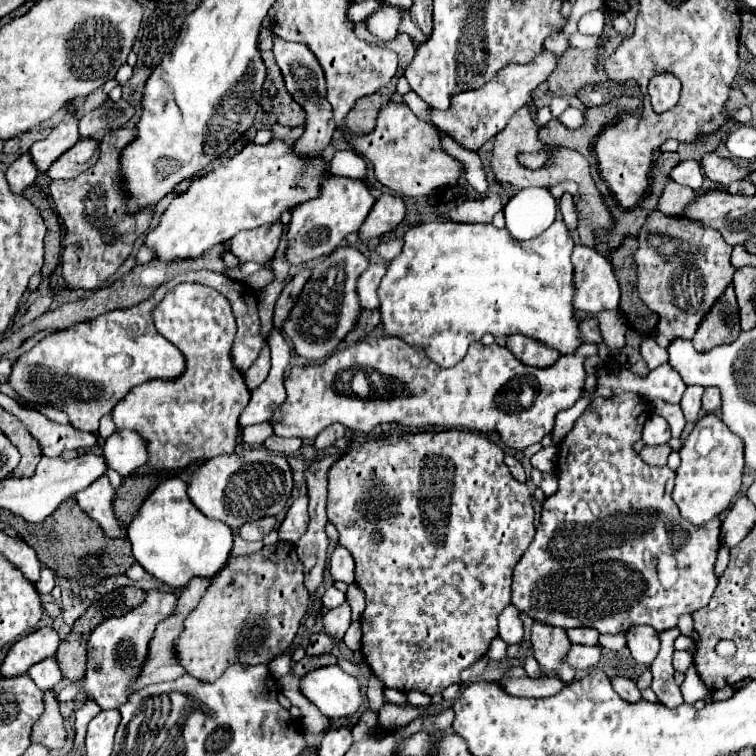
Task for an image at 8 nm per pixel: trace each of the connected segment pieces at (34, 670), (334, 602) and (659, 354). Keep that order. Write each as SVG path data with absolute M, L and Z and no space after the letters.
M48 658L48 660L42 660L40 664L34 664L30 670L28 670L28 676L36 682L38 688L42 690L52 690L56 684L60 684L64 680L60 668L58 668L58 662L56 658Z
M330 586L330 588L324 592L324 596L322 596L322 602L324 602L326 608L336 608L336 606L340 606L344 600L346 600L344 592L340 592L340 590L334 588L334 586Z
M646 338L646 340L642 342L642 356L644 356L644 360L646 360L646 364L648 364L650 370L654 370L654 368L658 368L660 364L668 362L668 352L666 352L666 348L660 348L652 338Z

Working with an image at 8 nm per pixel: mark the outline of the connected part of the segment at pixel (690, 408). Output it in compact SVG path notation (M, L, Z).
M688 386L686 388L686 392L682 396L682 402L680 402L680 408L682 408L686 420L698 420L702 392L704 392L702 386Z

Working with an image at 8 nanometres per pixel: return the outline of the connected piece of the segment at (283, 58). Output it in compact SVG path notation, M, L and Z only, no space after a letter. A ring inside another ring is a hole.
M274 36L274 46L272 46L274 58L282 70L284 82L292 98L306 110L306 132L304 136L294 144L294 150L302 156L320 156L322 150L330 144L332 134L336 130L336 124L332 120L332 106L326 100L326 82L324 82L324 72L316 60L316 56L306 48L304 44L298 42L288 42L280 36Z

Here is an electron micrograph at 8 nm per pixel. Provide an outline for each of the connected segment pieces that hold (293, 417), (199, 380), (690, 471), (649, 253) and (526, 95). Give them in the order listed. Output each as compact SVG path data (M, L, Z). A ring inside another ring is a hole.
M370 338L364 342L356 342L332 354L324 364L312 366L294 366L286 378L286 400L272 414L272 428L278 436L296 436L314 440L326 426L334 422L342 422L346 428L354 432L372 432L374 426L384 422L398 422L402 426L414 428L468 428L478 432L498 432L500 440L506 448L522 452L534 442L540 442L552 428L556 414L572 408L584 390L584 358L590 350L598 350L594 344L584 344L572 356L560 356L558 362L550 368L530 368L516 360L506 346L492 344L484 346L482 342L472 342L468 354L462 362L452 368L442 368L432 362L422 348L412 344L404 344L396 338ZM356 376L364 376L360 382L352 382Z
M178 284L170 290L162 302L152 310L152 320L156 330L170 340L176 348L186 356L186 372L170 382L170 380L150 380L128 392L124 400L116 404L112 410L112 420L118 430L136 430L144 436L150 446L148 464L158 470L182 470L196 462L206 462L220 454L232 454L238 436L238 416L250 400L250 392L244 384L242 374L234 368L230 348L236 334L236 320L232 316L232 308L228 300L218 292L202 284Z
M706 414L696 422L696 428L684 440L680 450L682 464L676 470L676 484L672 498L680 508L680 514L692 524L704 524L722 514L740 490L742 466L744 466L744 442L728 430L716 414Z
M652 212L646 218L644 228L638 234L638 242L636 288L644 304L660 318L654 340L660 346L668 346L676 338L692 340L700 320L732 284L732 276L736 272L730 264L732 246L726 244L714 228L704 228L684 216L664 216L660 212Z
M544 50L540 56L536 56L536 60L528 64L508 64L504 70L496 72L496 76L488 84L476 90L456 94L452 98L452 106L446 112L430 110L430 118L440 130L446 130L446 134L452 136L462 148L478 152L488 140L492 140L500 130L504 130L510 116L518 108L530 102L532 92L556 70L556 66L558 66L558 56L548 50Z

